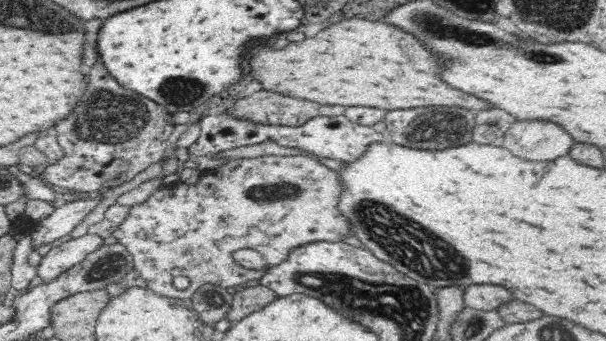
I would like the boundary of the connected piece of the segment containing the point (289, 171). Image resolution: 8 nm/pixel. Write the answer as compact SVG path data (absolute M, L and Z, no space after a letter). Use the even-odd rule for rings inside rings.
M305 155L228 160L221 167L202 173L194 185L177 180L172 185L160 187L146 203L132 206L122 223L112 230L112 235L132 254L135 270L145 279L148 289L188 303L206 283L236 290L242 283L258 281L263 276L264 270L245 268L232 259L232 253L238 249L256 249L264 257L266 267L271 268L282 263L295 247L319 241L336 242L344 235L352 235L348 221L336 209L342 191L338 177L336 171ZM178 275L188 277L188 288L174 287L172 279Z

